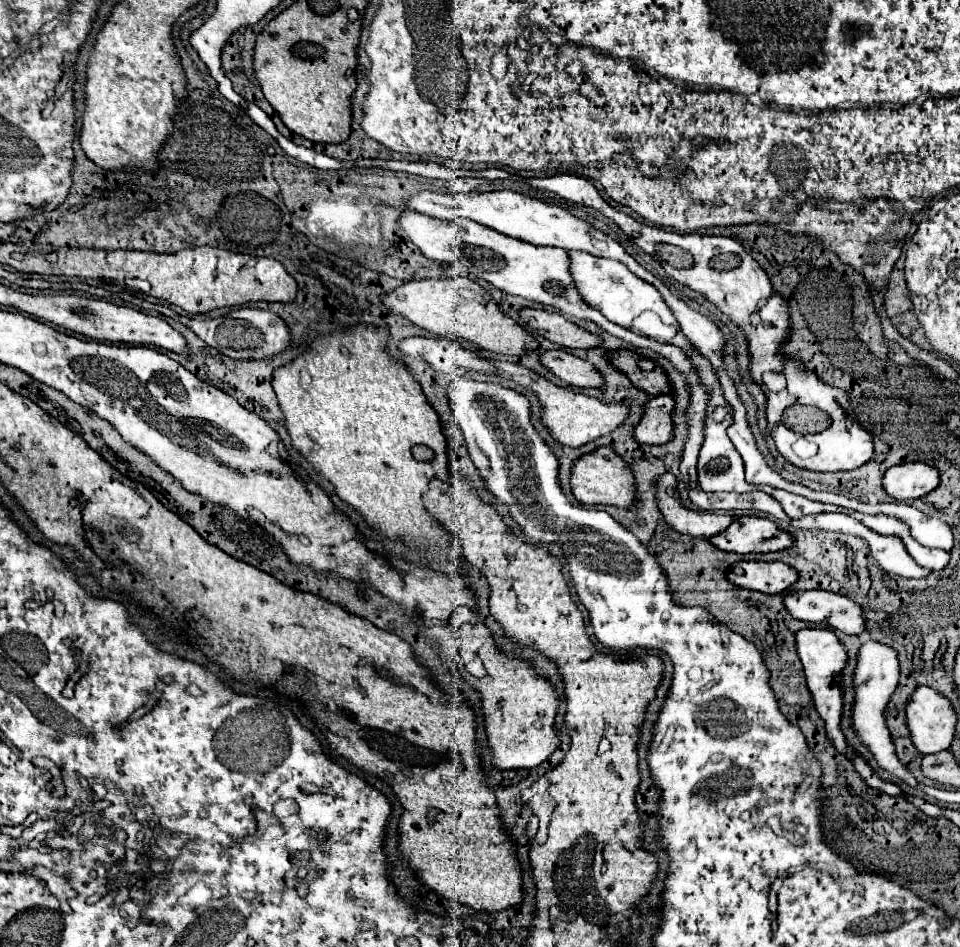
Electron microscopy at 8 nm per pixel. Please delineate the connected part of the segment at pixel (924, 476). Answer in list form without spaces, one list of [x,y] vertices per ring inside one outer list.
[[[908,462],[892,466],[884,474],[884,490],[888,496],[904,502],[912,498],[922,498],[936,490],[940,484],[940,474],[934,466],[924,462]]]

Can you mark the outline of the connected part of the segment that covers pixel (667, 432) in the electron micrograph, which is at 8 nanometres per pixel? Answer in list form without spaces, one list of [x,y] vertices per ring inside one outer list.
[[[656,396],[646,402],[646,412],[640,424],[634,428],[634,438],[640,444],[666,444],[674,438],[674,398]]]

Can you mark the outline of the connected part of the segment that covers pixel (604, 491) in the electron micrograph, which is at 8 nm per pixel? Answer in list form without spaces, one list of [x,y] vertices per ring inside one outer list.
[[[598,448],[592,454],[582,456],[572,468],[572,492],[582,504],[610,504],[616,508],[632,508],[638,504],[634,488],[634,474],[630,466],[616,454],[614,448]]]

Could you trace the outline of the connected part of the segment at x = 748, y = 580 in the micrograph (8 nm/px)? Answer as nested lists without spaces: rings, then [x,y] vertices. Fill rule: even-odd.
[[[738,562],[728,570],[728,580],[764,594],[782,594],[794,586],[798,572],[784,562]]]

